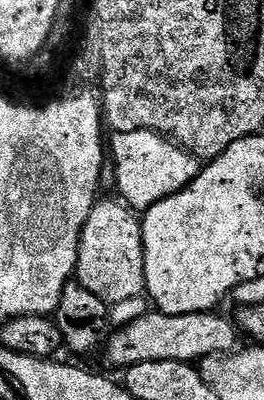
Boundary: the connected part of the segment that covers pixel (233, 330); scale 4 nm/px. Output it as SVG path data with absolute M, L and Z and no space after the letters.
M152 310L137 321L118 328L106 340L107 359L113 366L126 369L133 365L141 365L145 361L194 364L210 355L228 354L240 346L241 332L228 316L227 320L219 314L202 311L184 315L162 315L159 311Z

